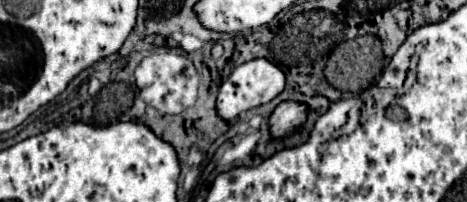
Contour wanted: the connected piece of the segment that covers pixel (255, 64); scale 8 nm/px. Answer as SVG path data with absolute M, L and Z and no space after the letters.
M254 58L250 62L244 62L242 66L234 68L234 72L222 82L216 110L224 120L232 120L240 112L246 112L254 106L270 102L272 98L276 98L284 90L284 86L286 86L286 76L274 62L270 62L266 58Z

